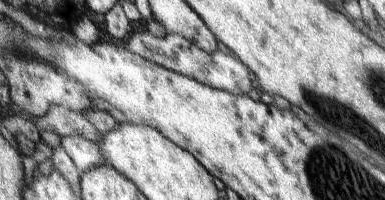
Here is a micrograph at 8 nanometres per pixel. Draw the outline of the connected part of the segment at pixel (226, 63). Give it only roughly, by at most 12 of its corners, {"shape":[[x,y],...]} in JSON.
{"shape":[[130,34],[124,48],[208,88],[248,96],[240,60],[182,36]]}

